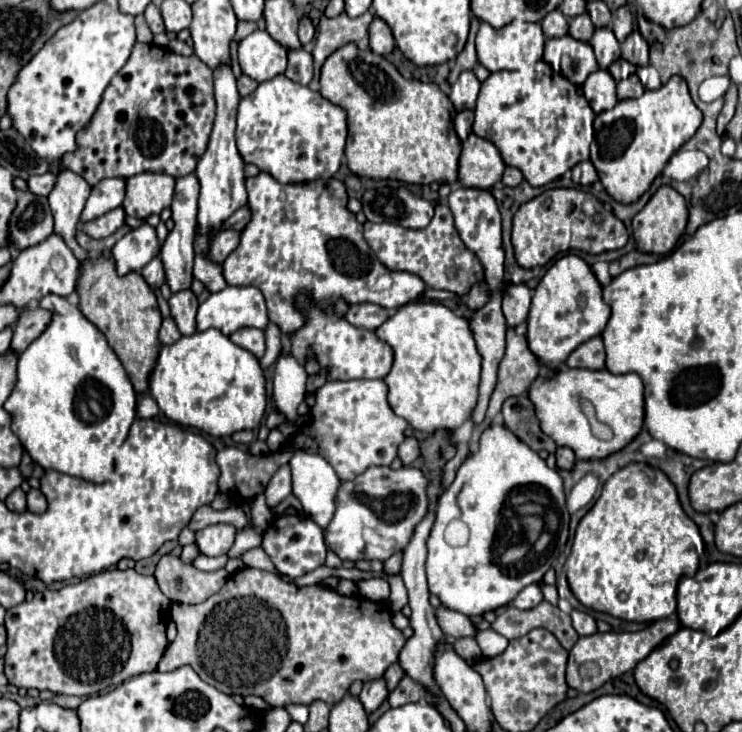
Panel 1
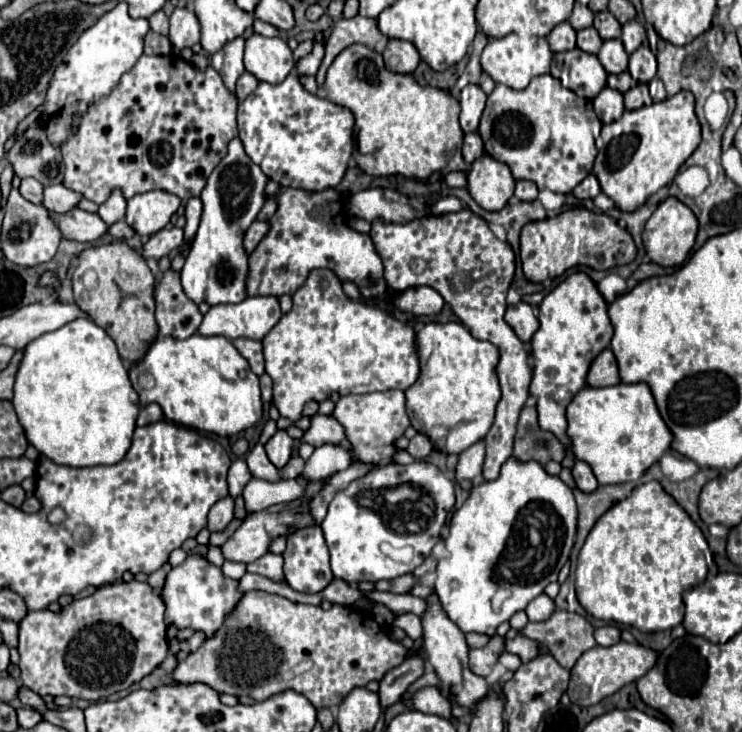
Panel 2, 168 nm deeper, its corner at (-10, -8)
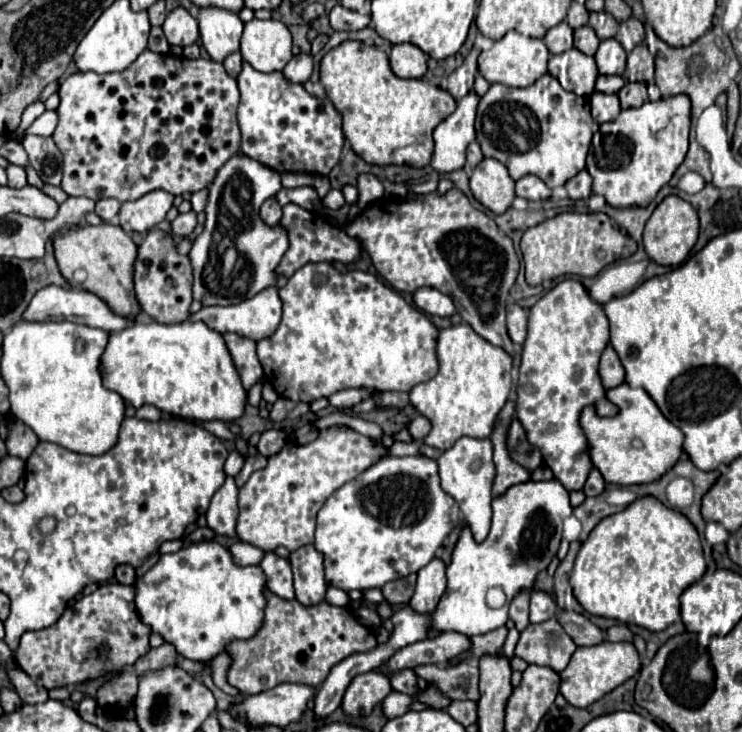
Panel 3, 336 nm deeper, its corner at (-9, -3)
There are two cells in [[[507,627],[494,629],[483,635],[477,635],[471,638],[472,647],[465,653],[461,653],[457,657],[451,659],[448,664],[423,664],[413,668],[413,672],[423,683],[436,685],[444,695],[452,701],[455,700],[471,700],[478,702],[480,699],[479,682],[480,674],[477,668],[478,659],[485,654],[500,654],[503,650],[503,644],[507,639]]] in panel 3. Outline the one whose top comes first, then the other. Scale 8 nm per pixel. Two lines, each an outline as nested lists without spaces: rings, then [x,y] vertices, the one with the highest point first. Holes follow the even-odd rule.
[[[504,626],[500,627],[500,629],[489,631],[489,633],[474,636],[471,638],[471,649],[451,659],[450,664],[458,665],[463,660],[478,662],[478,659],[485,654],[500,654],[507,639],[507,630],[508,628]]]
[[[463,660],[458,665],[423,664],[413,668],[413,672],[423,683],[436,685],[452,701],[480,699],[480,674],[478,662]]]

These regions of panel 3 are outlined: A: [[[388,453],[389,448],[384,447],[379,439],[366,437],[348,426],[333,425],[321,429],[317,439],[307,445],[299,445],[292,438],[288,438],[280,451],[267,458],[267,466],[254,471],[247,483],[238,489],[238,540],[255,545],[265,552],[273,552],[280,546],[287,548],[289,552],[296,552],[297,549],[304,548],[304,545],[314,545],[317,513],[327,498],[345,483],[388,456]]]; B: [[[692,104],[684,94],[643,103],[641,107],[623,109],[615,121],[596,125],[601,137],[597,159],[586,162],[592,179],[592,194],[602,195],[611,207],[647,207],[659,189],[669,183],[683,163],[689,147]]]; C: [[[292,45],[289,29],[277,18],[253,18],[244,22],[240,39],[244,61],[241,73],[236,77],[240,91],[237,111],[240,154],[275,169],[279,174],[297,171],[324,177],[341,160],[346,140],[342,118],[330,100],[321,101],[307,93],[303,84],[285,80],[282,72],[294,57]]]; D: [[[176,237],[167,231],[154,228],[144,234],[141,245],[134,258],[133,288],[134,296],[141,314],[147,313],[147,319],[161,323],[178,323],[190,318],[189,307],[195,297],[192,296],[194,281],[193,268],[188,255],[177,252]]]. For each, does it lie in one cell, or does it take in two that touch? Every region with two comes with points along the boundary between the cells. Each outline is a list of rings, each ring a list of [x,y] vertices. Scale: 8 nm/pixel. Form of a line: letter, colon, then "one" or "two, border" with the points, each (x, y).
A: one
B: one
C: two, border (244, 61), (263, 72), (271, 72), (273, 70), (281, 72)
D: one

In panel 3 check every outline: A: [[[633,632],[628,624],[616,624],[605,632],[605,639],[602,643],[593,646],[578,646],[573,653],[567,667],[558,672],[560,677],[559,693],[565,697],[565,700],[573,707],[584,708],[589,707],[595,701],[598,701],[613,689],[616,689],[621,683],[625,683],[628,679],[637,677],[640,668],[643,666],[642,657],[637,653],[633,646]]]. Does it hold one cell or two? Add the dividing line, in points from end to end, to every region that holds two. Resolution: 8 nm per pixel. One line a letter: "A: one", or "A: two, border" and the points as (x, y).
A: two, border (606, 638), (610, 641), (627, 641), (632, 643)

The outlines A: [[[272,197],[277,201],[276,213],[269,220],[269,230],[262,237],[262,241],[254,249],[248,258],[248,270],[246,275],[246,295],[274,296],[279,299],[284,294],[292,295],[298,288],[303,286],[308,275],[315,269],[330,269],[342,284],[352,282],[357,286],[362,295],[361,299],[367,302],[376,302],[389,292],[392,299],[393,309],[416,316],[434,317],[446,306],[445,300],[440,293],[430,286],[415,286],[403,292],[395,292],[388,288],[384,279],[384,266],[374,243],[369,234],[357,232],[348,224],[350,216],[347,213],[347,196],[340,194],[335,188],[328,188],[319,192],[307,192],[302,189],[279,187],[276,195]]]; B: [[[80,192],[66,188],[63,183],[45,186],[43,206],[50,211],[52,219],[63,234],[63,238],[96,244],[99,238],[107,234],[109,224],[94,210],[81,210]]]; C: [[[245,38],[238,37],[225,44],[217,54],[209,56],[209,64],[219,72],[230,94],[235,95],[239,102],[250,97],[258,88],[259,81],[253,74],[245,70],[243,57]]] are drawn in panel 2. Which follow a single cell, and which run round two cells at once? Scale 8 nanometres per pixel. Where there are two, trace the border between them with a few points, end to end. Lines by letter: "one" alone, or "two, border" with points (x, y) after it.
A: one
B: two, border (78, 208), (64, 215), (50, 211)
C: two, border (247, 71), (236, 81), (235, 95)

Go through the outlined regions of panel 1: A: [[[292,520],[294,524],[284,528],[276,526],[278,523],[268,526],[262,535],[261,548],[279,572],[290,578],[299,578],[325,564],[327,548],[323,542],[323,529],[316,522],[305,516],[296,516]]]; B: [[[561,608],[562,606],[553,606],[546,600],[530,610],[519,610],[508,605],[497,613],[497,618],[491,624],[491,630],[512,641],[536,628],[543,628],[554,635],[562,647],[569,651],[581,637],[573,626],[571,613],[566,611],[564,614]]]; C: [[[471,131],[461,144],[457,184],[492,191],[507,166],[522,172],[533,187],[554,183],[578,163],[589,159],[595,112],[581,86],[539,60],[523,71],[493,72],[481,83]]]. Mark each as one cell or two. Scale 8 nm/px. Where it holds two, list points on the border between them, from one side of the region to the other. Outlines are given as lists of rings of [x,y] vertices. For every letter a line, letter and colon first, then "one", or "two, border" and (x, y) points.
A: one
B: one
C: two, border (472, 132), (487, 139), (497, 149), (506, 166)

